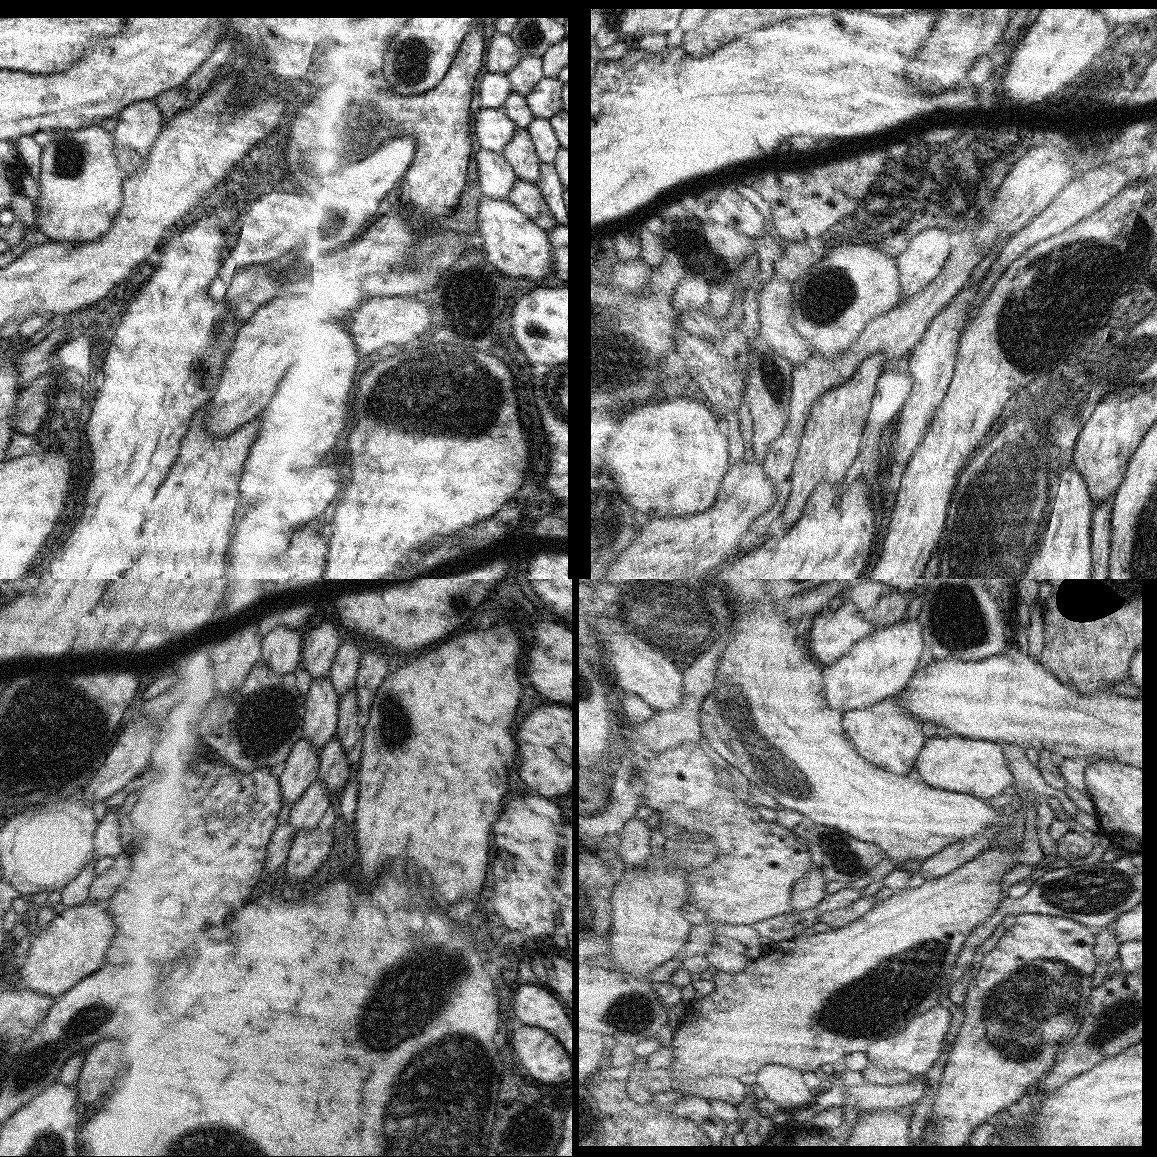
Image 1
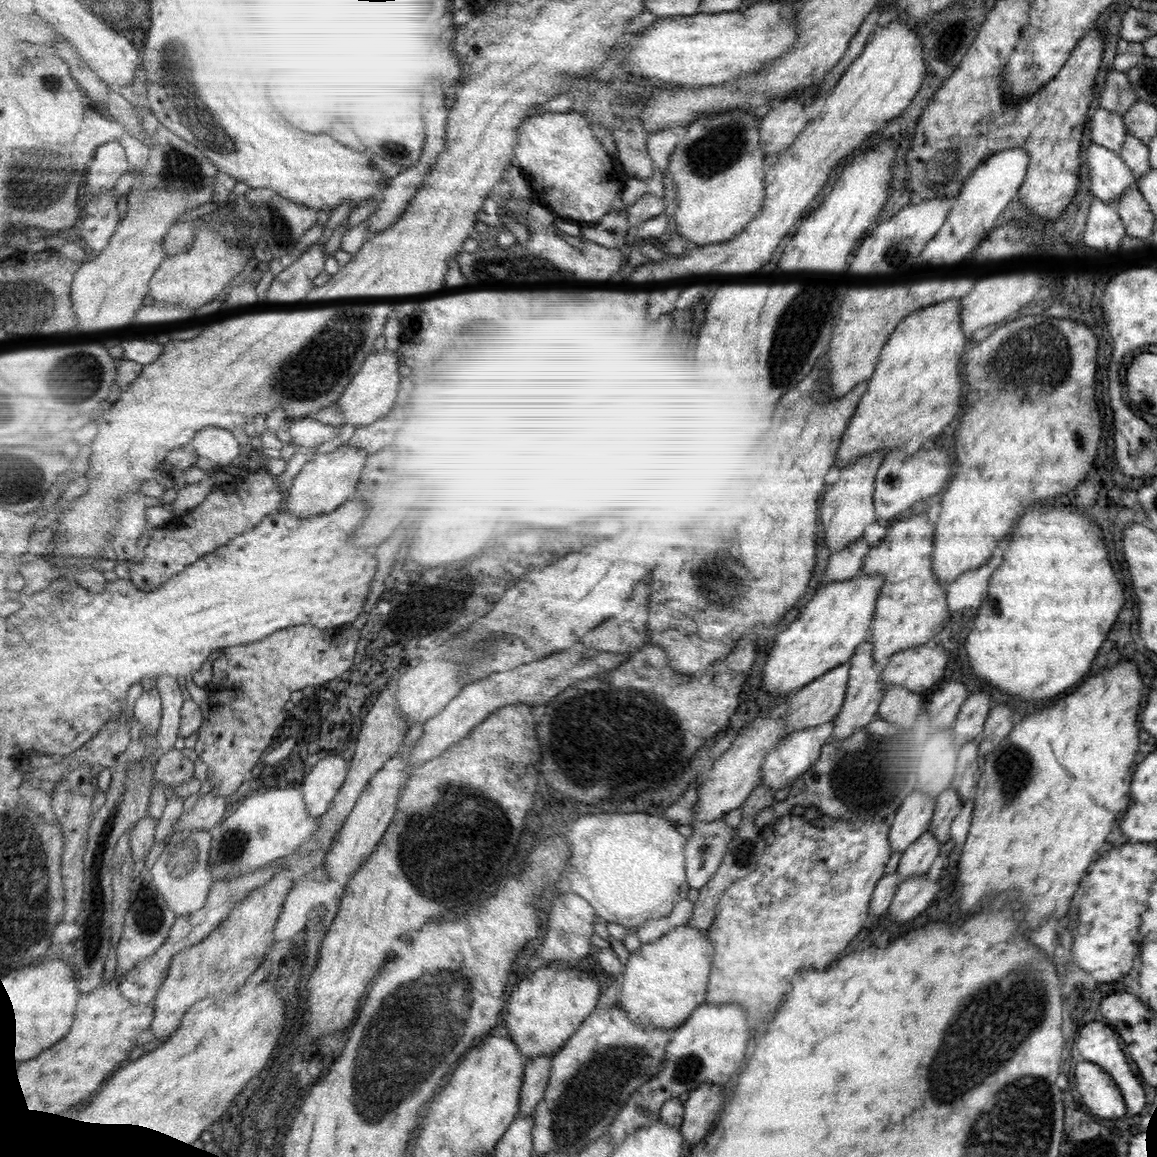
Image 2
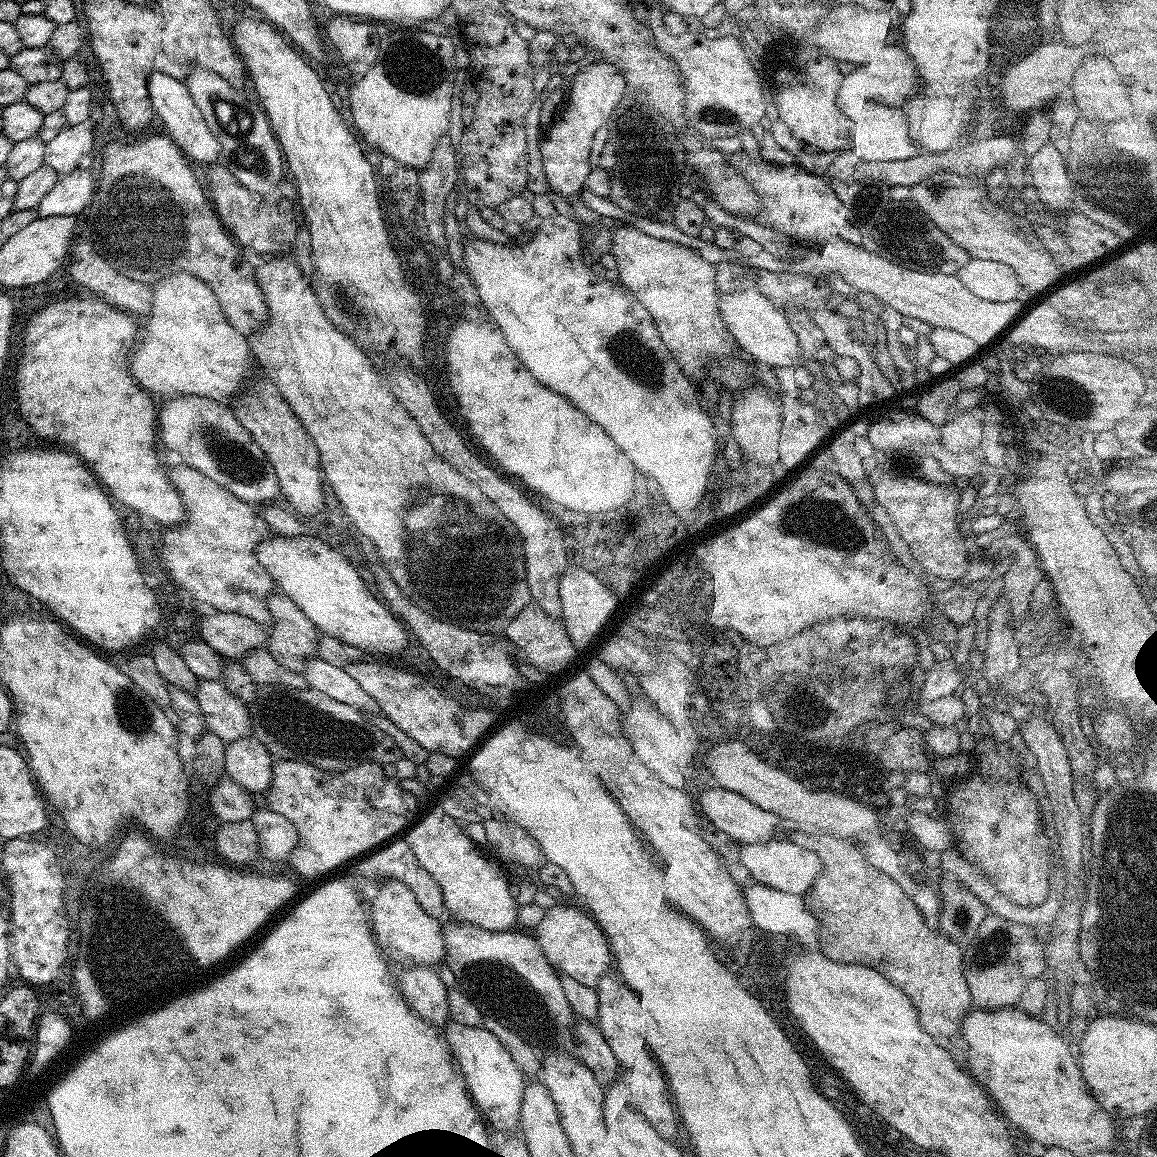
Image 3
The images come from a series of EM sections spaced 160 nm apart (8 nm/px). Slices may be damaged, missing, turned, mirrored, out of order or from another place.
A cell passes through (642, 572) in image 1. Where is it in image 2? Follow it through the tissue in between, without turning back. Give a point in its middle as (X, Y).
(106, 1030)

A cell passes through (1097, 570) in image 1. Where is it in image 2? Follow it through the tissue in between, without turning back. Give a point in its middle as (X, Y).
(538, 1074)

